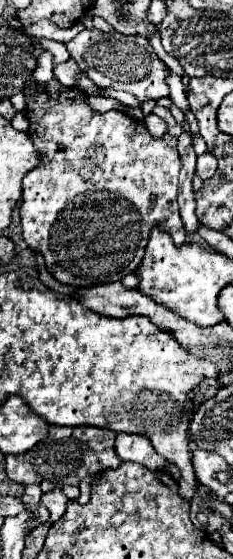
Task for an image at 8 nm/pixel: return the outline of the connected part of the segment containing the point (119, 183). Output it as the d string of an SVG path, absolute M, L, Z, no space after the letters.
M53 79L51 83L37 83L33 89L25 89L25 99L27 99L27 109L25 115L29 119L29 135L35 143L35 147L41 151L43 155L43 163L27 173L27 177L23 179L23 205L19 209L21 213L21 225L23 225L23 239L25 243L37 253L43 255L45 259L45 267L47 271L65 285L71 287L95 287L101 283L113 283L113 281L121 281L125 275L135 273L137 267L141 265L145 247L149 243L151 237L151 229L153 227L161 227L165 229L165 233L169 233L175 241L175 245L183 245L185 243L185 229L179 217L178 196L178 179L179 169L181 169L181 161L179 161L179 151L177 151L177 137L173 135L163 135L163 137L153 137L149 135L147 127L143 121L137 121L133 117L127 117L121 111L107 111L107 113L97 113L93 111L87 101L85 101L85 93L77 87L65 87L61 85L57 79Z

